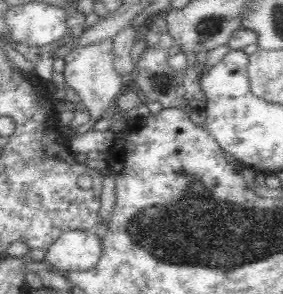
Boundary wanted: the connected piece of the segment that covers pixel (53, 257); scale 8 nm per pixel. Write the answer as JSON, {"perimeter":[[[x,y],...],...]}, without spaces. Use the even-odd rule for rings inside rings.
{"perimeter":[[[94,229],[68,230],[43,254],[45,268],[66,274],[70,270],[88,270],[100,261],[102,238]]]}

